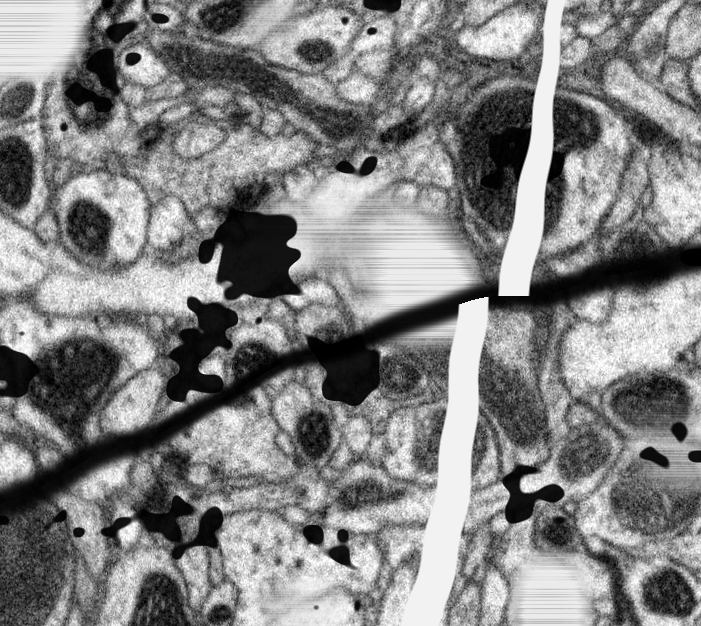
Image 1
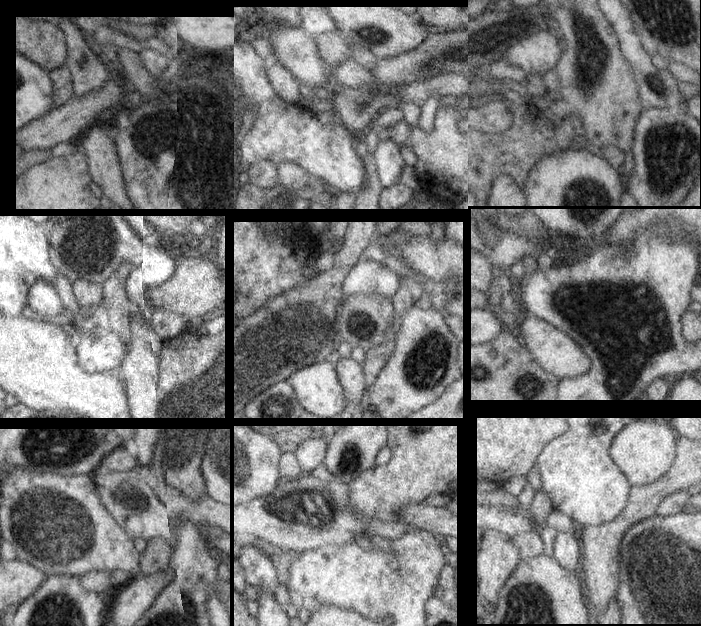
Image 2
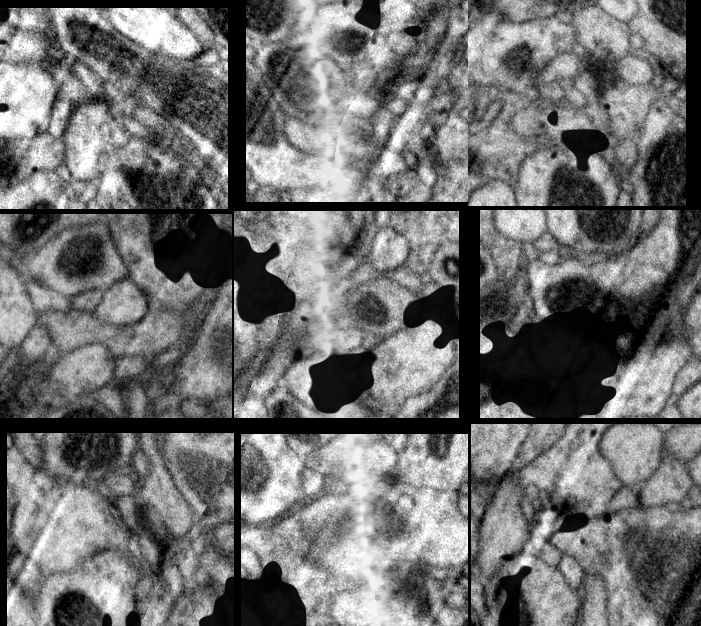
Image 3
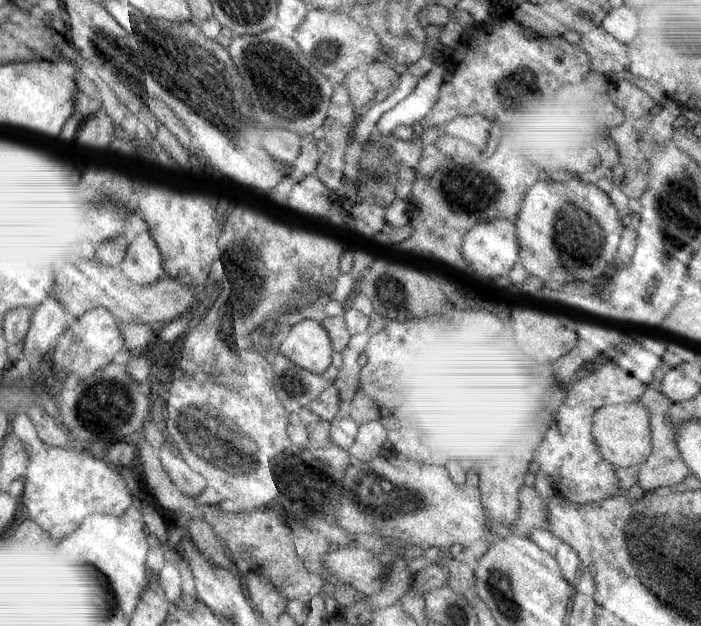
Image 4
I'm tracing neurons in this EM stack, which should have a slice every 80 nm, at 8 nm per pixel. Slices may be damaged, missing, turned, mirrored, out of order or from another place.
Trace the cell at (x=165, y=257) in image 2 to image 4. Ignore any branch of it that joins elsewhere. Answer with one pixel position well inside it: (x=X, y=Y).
(x=144, y=263)

